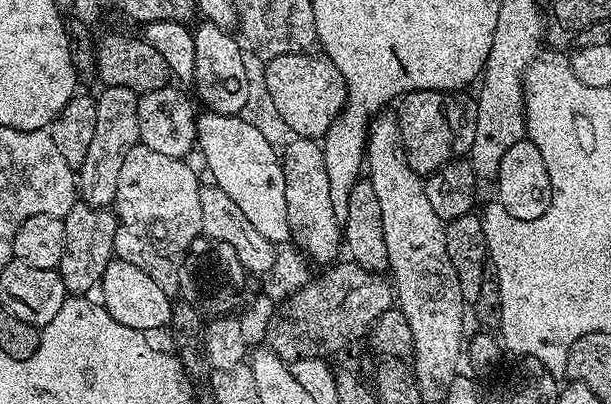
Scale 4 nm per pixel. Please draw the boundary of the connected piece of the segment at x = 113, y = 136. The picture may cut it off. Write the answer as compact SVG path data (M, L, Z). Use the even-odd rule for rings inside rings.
M104 86L101 91L101 94L95 95L94 137L90 140L86 160L82 160L78 167L78 198L87 206L108 208L116 200L122 160L126 160L126 152L130 152L130 148L134 148L140 142L138 95L136 91L122 86Z

